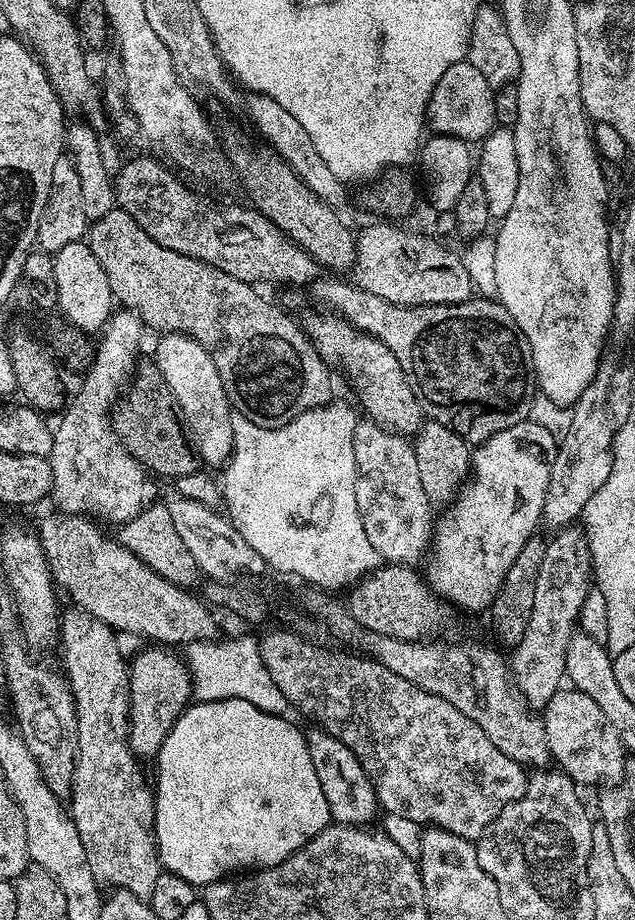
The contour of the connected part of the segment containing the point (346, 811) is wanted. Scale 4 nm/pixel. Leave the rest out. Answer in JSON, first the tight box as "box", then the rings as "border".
{"box":[306,726,378,825],"border":[[[319,726],[309,729],[306,735],[310,758],[314,762],[318,782],[322,782],[322,794],[326,794],[326,806],[330,806],[332,820],[337,824],[371,825],[371,820],[375,818],[376,812],[378,813],[378,805],[376,788],[366,770],[358,762],[356,755],[345,744],[338,742],[338,738],[334,738]]]}

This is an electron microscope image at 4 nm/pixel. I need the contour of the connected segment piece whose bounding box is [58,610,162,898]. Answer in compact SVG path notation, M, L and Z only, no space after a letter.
M83 610L65 611L62 616L62 623L58 633L59 643L64 643L64 665L62 671L72 688L72 697L76 703L76 733L78 734L78 750L76 751L76 770L75 778L72 780L72 795L70 797L70 815L74 826L78 830L78 834L82 838L82 846L86 846L86 862L90 862L90 870L94 874L94 878L101 885L107 886L109 889L124 888L130 894L141 898L151 896L154 890L154 882L158 882L162 871L160 863L160 851L156 848L156 798L153 789L144 781L144 772L140 769L141 761L132 750L129 743L128 734L130 725L128 722L128 669L129 661L118 650L118 642L116 641L117 633L106 622L102 622L98 618L91 616L89 612Z

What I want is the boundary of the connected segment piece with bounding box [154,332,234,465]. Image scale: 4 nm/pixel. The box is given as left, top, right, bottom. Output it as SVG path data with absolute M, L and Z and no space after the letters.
M165 332L159 339L156 344L154 364L159 368L166 386L178 402L187 435L196 449L197 457L201 461L209 460L212 464L223 465L232 459L234 412L229 405L226 390L222 386L218 366L214 366L214 358L206 354L206 350L198 341L180 332Z

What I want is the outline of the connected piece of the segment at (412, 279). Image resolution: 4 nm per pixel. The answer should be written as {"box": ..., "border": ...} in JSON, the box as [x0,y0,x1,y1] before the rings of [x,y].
{"box":[350,222,473,308],"border":[[[376,222],[369,228],[358,232],[356,239],[356,261],[350,269],[351,279],[357,288],[370,290],[378,298],[386,298],[388,304],[397,304],[413,308],[431,304],[457,304],[473,299],[472,279],[466,270],[463,259],[448,249],[443,248],[436,240],[428,236],[419,236],[416,232],[407,232],[404,228],[395,228],[392,222]]]}

